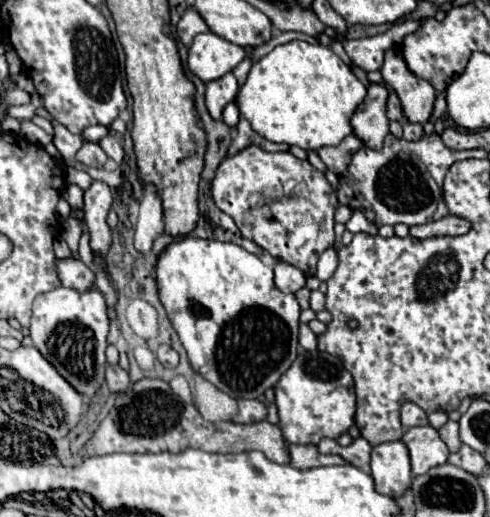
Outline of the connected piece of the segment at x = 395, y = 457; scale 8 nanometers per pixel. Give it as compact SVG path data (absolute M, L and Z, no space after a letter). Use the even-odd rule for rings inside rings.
M401 440L385 442L371 452L371 476L379 494L397 498L405 488L411 486L411 464L409 450Z

